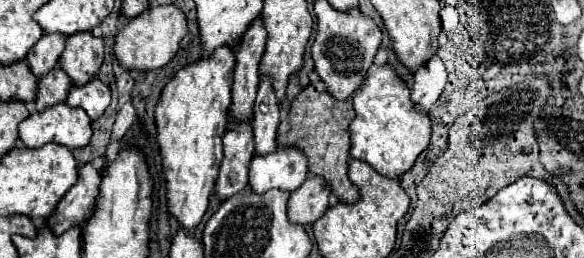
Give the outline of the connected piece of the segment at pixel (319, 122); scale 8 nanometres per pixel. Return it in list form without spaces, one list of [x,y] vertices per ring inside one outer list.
[[[318,80],[316,84],[308,84],[290,104],[288,108],[288,128],[278,128],[278,144],[296,146],[308,156],[310,174],[322,176],[342,202],[358,200],[358,186],[354,186],[348,178],[348,158],[350,158],[350,132],[348,126],[354,118],[354,108],[348,100],[338,100],[328,94],[326,84]]]

